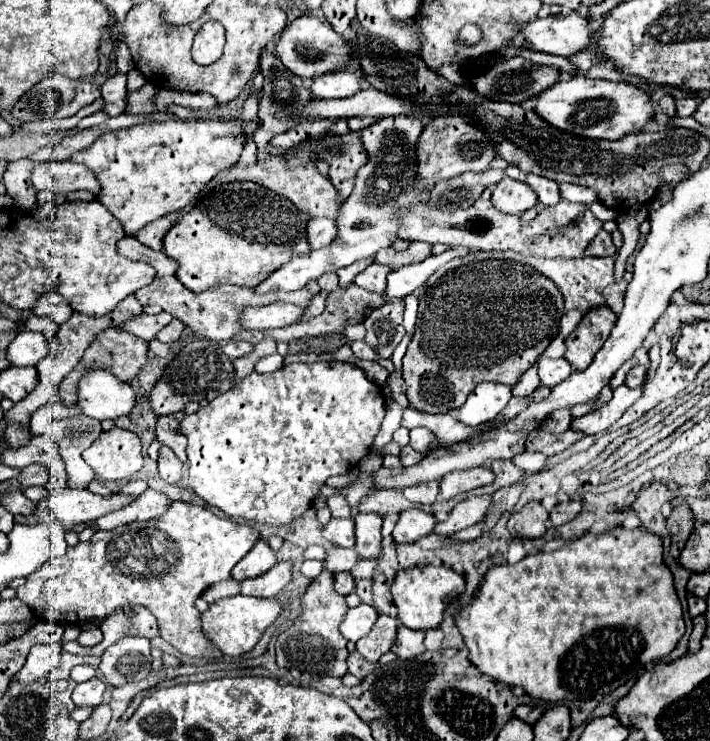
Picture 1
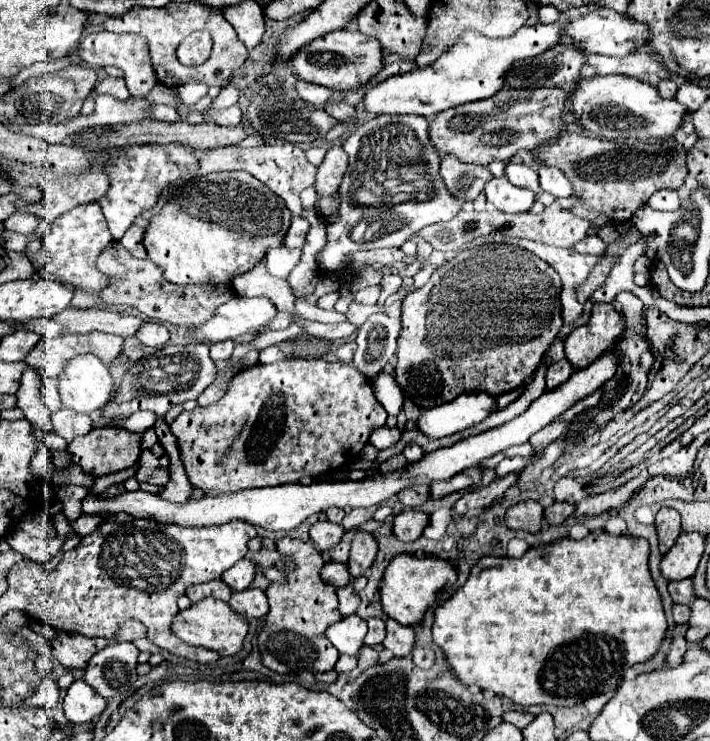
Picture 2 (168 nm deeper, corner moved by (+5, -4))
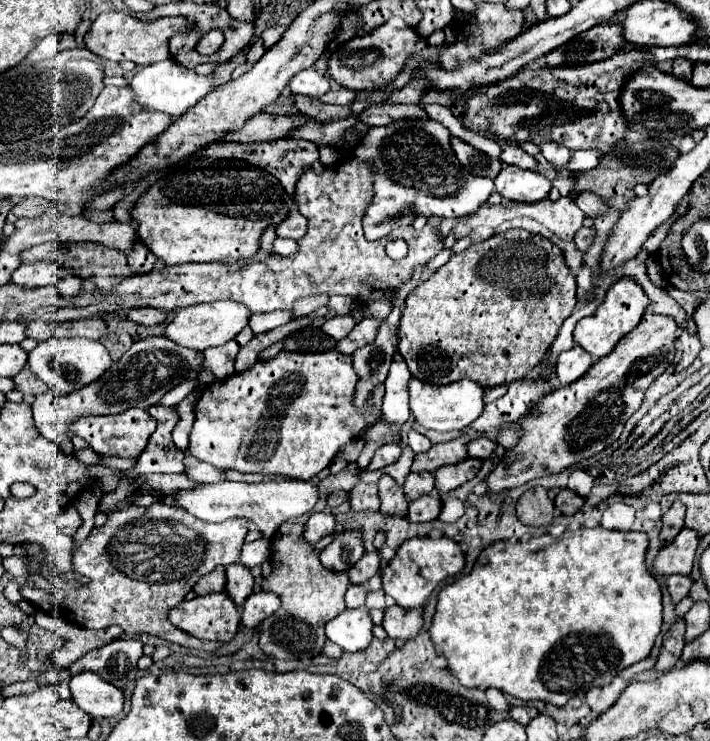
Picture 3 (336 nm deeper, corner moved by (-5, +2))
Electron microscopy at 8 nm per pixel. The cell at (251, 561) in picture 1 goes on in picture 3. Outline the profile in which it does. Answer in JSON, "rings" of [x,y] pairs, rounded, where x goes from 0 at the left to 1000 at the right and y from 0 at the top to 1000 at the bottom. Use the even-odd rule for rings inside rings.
{"rings":[[[334,760],[320,762],[320,784],[317,784],[317,803],[339,819],[342,811],[354,803],[356,798],[356,776],[351,773],[348,765],[337,765]]]}

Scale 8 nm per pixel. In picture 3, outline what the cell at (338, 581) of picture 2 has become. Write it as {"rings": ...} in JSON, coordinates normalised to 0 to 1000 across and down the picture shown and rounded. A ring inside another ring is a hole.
{"rings":[[[486,714],[480,719],[472,719],[469,730],[449,749],[455,765],[461,765],[466,771],[494,768],[514,746],[508,725],[511,722],[503,714]]]}

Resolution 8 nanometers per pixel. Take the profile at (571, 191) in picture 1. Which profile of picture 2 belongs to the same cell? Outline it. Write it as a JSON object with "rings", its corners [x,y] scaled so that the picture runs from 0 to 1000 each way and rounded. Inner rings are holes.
{"rings":[[[759,225],[756,233],[759,233],[762,255],[770,258],[770,260],[776,260],[782,269],[810,263],[807,250],[801,247],[801,242],[799,242],[787,228],[779,228],[779,225]]]}

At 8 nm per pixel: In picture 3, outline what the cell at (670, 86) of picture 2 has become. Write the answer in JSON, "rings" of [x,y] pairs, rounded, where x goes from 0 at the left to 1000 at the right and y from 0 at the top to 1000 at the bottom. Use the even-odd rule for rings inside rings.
{"rings":[[[951,80],[948,82],[948,101],[959,104],[959,107],[973,107],[973,96],[976,96],[976,85],[970,80]]]}

